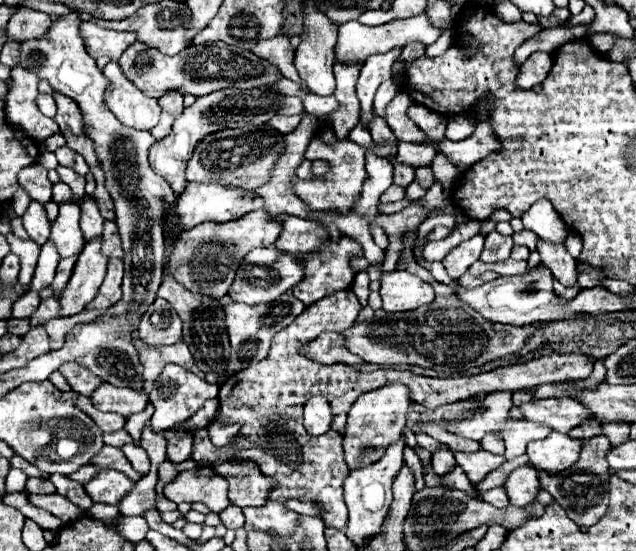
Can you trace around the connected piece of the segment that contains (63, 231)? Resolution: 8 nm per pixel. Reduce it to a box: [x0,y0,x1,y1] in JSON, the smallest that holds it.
[49,204,83,258]

